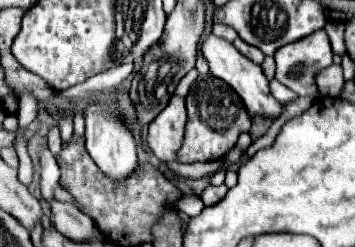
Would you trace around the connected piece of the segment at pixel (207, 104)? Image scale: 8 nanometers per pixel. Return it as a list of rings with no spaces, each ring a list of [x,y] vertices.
[[[207,74],[197,76],[197,80],[191,84],[191,90],[187,94],[187,126],[183,144],[177,152],[177,162],[181,164],[193,164],[193,162],[211,162],[223,156],[231,144],[237,142],[237,136],[241,132],[249,132],[251,128],[251,116],[239,98],[239,94],[225,84],[223,80]]]

